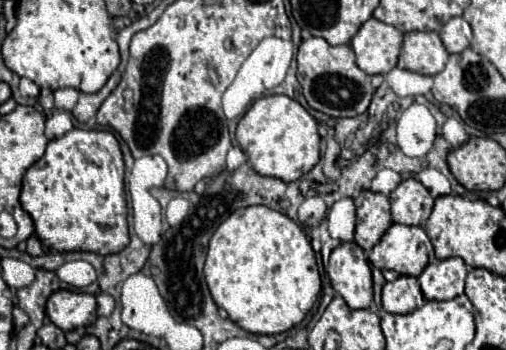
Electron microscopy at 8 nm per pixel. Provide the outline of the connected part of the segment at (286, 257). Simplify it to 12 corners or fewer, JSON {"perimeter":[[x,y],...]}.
{"perimeter":[[247,206],[219,224],[203,272],[251,334],[297,326],[321,294],[309,238]]}

